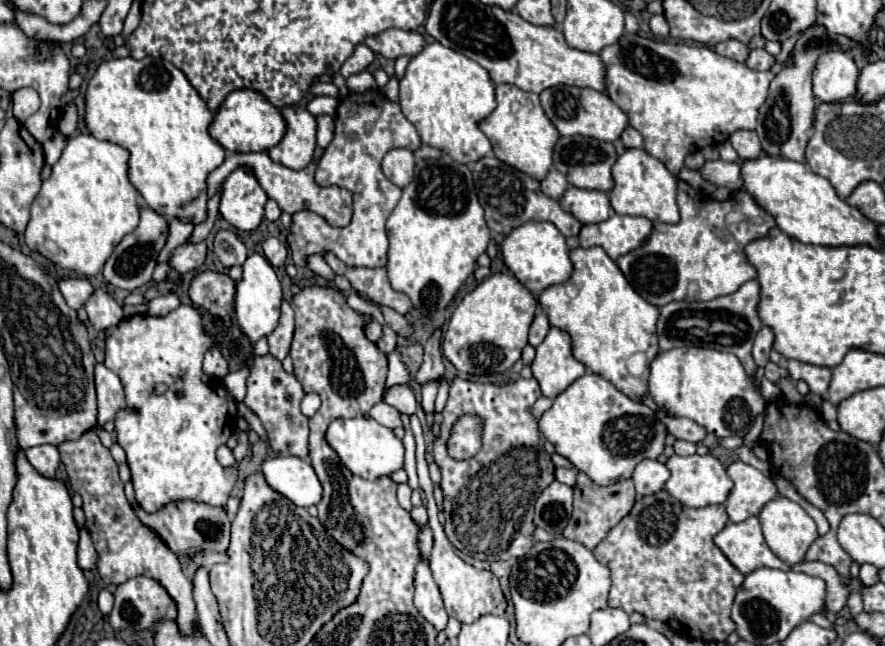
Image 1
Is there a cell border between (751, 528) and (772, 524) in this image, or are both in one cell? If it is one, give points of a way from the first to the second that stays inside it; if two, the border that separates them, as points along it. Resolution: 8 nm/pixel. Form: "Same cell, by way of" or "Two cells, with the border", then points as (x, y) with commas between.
Two cells, with the border (758, 516), (761, 522), (763, 537), (771, 551), (781, 561), (792, 566)

